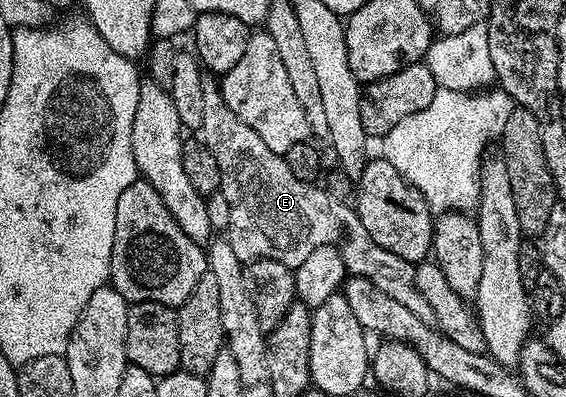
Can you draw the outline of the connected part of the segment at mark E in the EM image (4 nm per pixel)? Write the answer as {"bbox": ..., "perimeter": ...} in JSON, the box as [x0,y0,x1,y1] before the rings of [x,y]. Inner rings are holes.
{"bbox":[198,77,434,323],"perimeter":[[[206,77],[202,81],[202,125],[198,129],[199,138],[214,153],[214,161],[218,161],[220,170],[220,191],[225,195],[230,205],[230,223],[226,230],[226,238],[230,249],[234,249],[234,254],[238,256],[243,264],[253,263],[255,259],[269,259],[278,261],[287,267],[296,268],[314,253],[314,249],[323,247],[337,247],[342,253],[344,270],[349,276],[357,275],[382,289],[386,297],[394,297],[394,301],[399,301],[401,305],[406,305],[414,317],[422,321],[432,323],[434,316],[426,297],[418,293],[416,288],[416,267],[406,262],[398,253],[390,253],[390,249],[382,249],[378,241],[366,233],[366,225],[356,216],[355,210],[344,203],[339,203],[336,199],[331,199],[320,185],[313,185],[306,181],[298,181],[294,173],[290,173],[290,165],[286,165],[283,155],[274,153],[250,125],[242,122],[237,115],[226,105],[220,95],[220,88],[217,80]]]}

